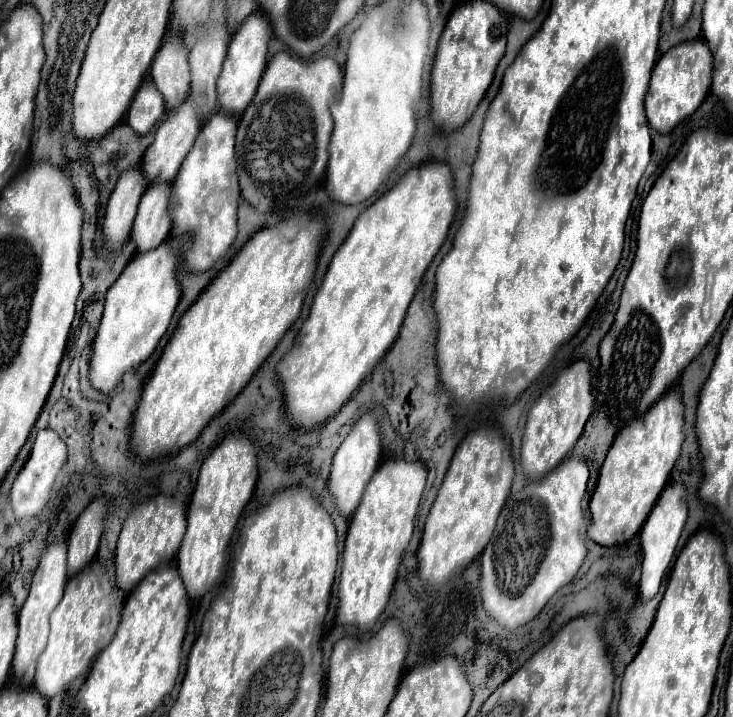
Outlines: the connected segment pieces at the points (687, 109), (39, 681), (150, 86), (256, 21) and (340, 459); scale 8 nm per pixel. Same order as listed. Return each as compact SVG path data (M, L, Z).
M702 39L686 41L657 60L645 96L648 123L658 133L670 133L680 121L690 117L704 101L712 83L712 51Z
M94 561L88 567L84 567L80 575L74 575L68 581L62 601L50 615L48 643L42 655L38 657L38 669L34 679L36 691L50 699L68 683L72 683L76 677L86 675L98 653L110 645L118 629L118 623L120 623L118 595L112 589L106 567Z
M146 75L146 79L142 81L142 85L130 105L128 125L138 135L146 135L160 121L160 117L164 113L166 113L164 99L162 99L160 91L156 91L156 85L152 83L150 75Z
M260 11L252 13L234 33L228 45L228 55L226 55L220 79L218 79L218 103L226 113L244 113L244 109L252 101L266 67L270 35L272 35L272 25Z
M368 411L356 421L354 429L348 433L344 443L336 451L332 471L330 471L330 479L328 479L328 489L330 489L334 501L336 501L340 513L344 517L350 517L356 511L356 507L360 503L360 497L364 493L364 487L366 487L366 483L370 481L370 477L374 475L374 471L378 467L378 461L380 461L378 421L376 421L376 415L372 411Z

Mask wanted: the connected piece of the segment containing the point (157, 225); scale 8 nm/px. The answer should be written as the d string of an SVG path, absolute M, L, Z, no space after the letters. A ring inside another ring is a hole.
M152 183L140 199L136 221L132 227L132 241L138 253L146 253L168 239L172 229L172 215L168 207L170 183Z

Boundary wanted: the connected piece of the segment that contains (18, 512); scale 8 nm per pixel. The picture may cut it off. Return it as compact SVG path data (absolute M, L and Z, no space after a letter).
M52 429L40 431L28 461L22 467L22 471L18 473L18 477L14 479L14 485L12 485L12 491L10 491L10 501L12 501L12 509L14 509L16 519L30 519L46 507L54 477L58 475L64 461L66 461L66 445L62 443L62 439Z

